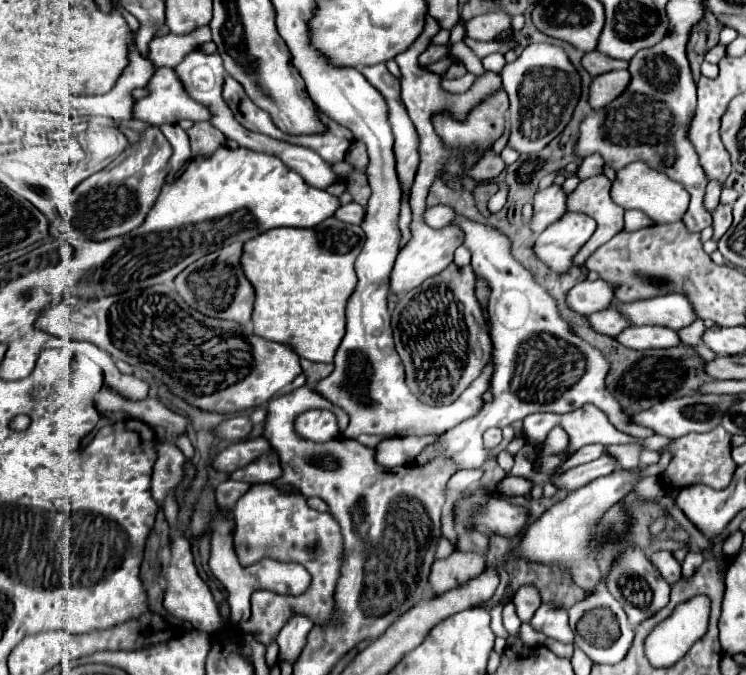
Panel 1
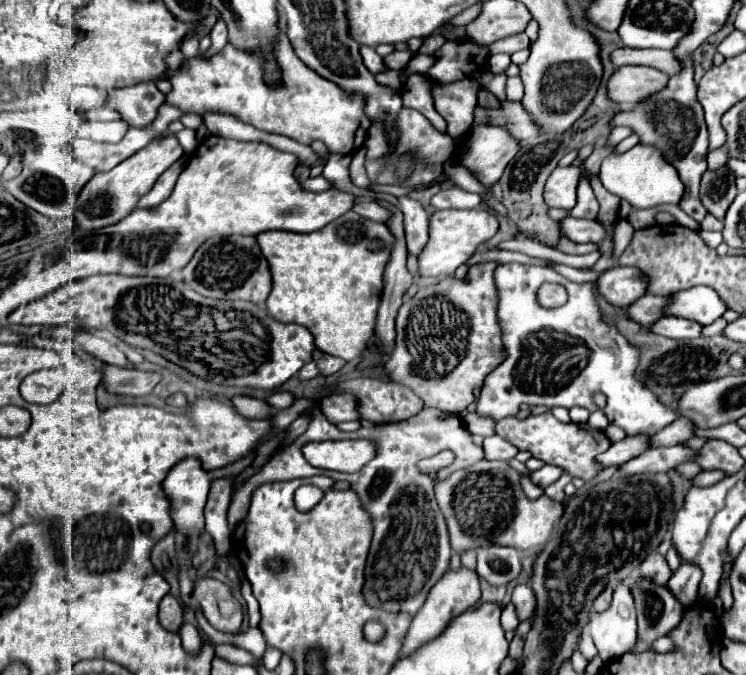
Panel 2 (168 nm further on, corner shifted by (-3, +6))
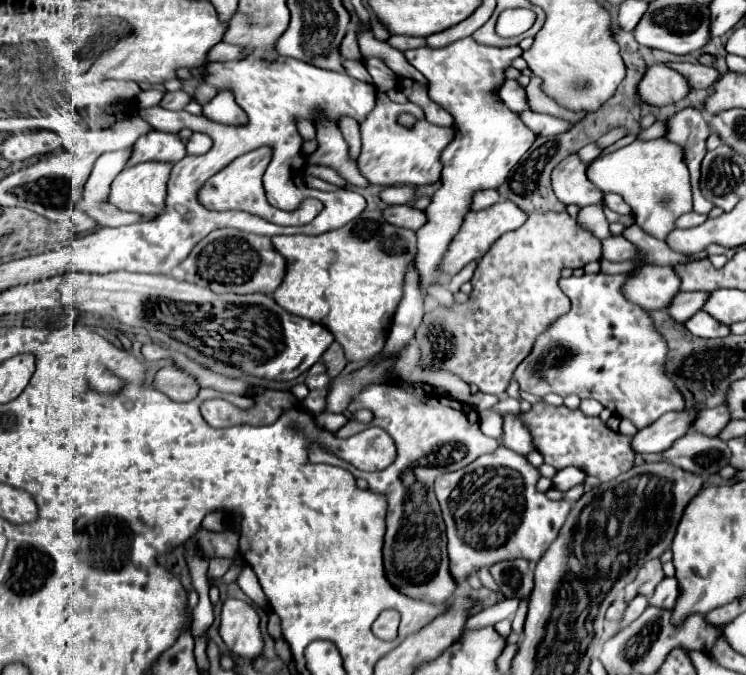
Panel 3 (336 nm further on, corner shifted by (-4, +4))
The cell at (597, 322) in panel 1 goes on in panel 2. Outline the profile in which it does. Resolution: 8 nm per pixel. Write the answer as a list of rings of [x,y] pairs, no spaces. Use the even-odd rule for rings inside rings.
[[[645,294],[635,304],[629,304],[625,308],[625,312],[637,324],[647,326],[647,324],[653,324],[655,320],[659,320],[663,316],[663,306],[665,304],[667,304],[667,296],[651,296],[651,294]]]

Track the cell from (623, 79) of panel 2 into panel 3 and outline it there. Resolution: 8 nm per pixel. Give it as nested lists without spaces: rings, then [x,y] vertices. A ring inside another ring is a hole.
[[[664,64],[650,66],[638,86],[640,98],[652,106],[676,104],[688,92],[690,92],[688,80],[680,72],[664,66]]]

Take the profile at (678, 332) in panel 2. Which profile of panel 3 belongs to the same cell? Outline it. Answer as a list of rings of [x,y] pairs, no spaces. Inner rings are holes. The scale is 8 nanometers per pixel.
[[[698,312],[694,314],[688,322],[686,328],[700,336],[700,338],[722,338],[722,336],[730,336],[730,326],[716,322],[716,318],[712,318],[708,312]]]

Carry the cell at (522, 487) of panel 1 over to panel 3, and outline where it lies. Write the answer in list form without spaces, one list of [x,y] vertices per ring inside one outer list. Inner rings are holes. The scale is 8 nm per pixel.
[[[564,468],[564,470],[560,470],[560,472],[552,478],[552,482],[554,482],[554,488],[566,492],[566,490],[582,484],[584,478],[586,478],[584,470],[580,470],[580,468]]]

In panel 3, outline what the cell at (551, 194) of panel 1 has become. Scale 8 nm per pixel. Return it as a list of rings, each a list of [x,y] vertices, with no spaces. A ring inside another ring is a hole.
[[[570,154],[554,168],[552,188],[564,204],[588,206],[600,204],[604,200],[604,192],[588,180],[586,164],[578,158],[578,154]]]

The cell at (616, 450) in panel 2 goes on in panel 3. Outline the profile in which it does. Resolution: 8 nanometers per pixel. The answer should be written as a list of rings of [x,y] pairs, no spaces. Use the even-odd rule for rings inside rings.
[[[686,408],[682,412],[664,414],[654,424],[650,424],[648,428],[642,428],[634,436],[634,440],[632,440],[634,450],[638,454],[668,450],[680,436],[684,436],[690,430],[696,416],[698,416],[696,408]]]

